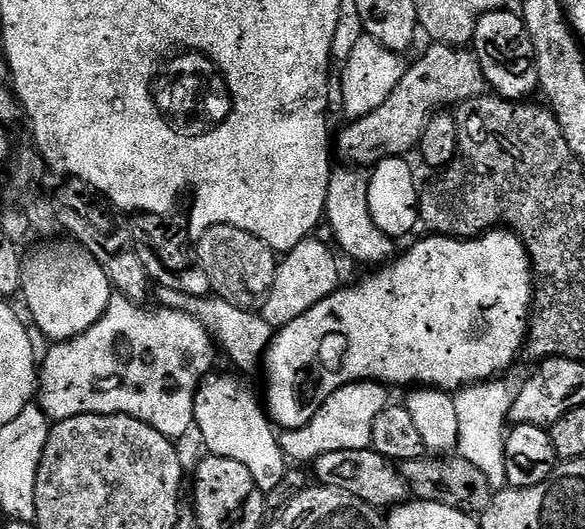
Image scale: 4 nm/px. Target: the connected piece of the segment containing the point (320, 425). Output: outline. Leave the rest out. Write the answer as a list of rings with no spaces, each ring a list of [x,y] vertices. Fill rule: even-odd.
[[[358,381],[355,385],[347,385],[335,391],[323,403],[323,407],[301,429],[285,431],[280,434],[281,449],[286,458],[293,463],[312,463],[317,456],[327,451],[355,451],[372,446],[371,427],[375,427],[375,419],[379,411],[390,404],[390,390],[380,381]]]

